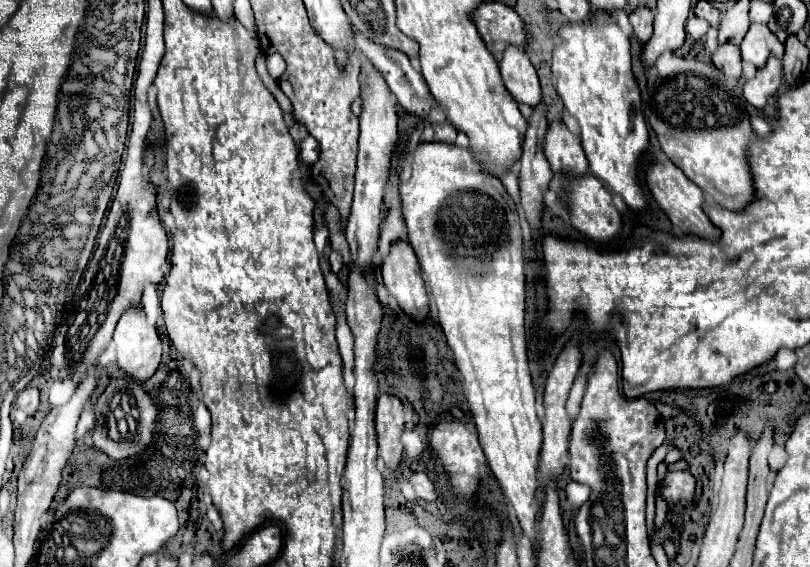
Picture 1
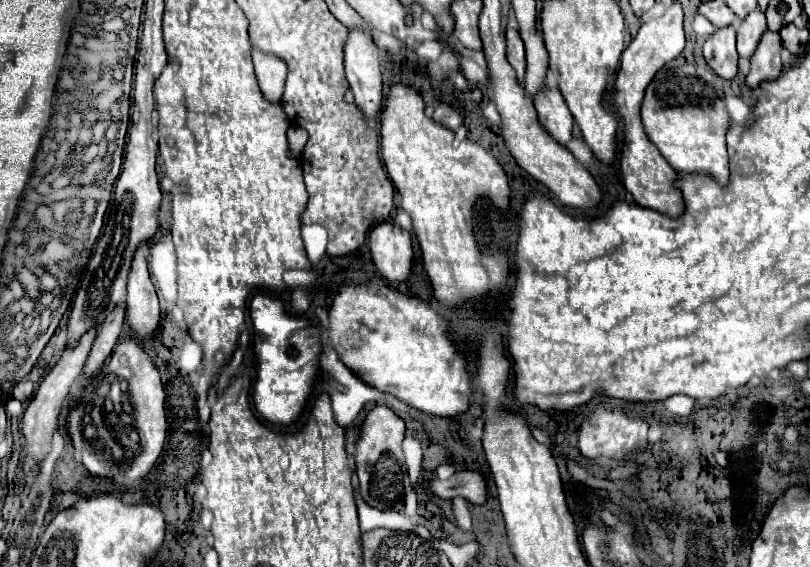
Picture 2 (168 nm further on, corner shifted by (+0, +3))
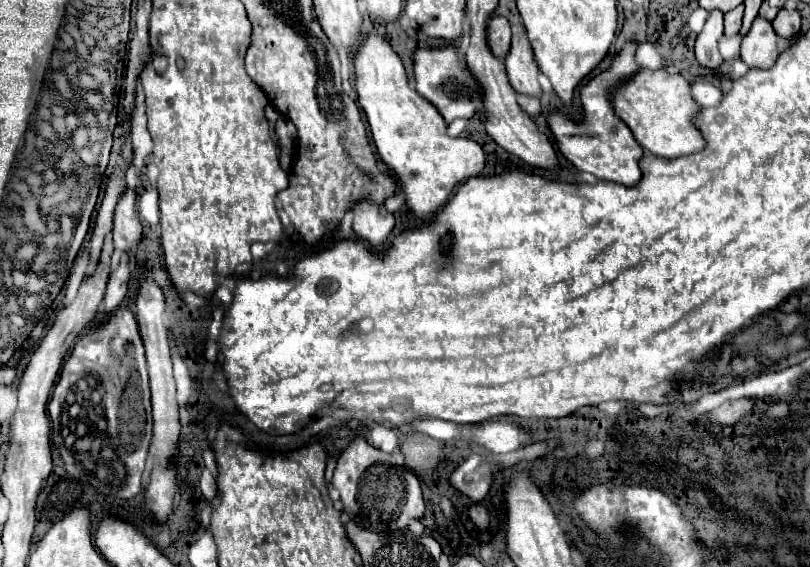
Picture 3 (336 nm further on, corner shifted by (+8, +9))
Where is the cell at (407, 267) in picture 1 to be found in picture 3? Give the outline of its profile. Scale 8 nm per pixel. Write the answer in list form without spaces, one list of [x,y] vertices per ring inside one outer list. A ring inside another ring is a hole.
[[[368,201],[356,203],[352,207],[352,213],[354,213],[354,233],[376,251],[384,249],[394,229],[394,215],[388,213],[384,205],[372,205]]]

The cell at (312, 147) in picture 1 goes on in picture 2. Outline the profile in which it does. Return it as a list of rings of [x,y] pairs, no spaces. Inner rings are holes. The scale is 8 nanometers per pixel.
[[[290,125],[290,129],[288,129],[288,143],[290,143],[290,149],[294,151],[294,153],[302,153],[302,149],[304,149],[304,145],[306,145],[306,141],[308,141],[308,133],[304,131],[304,129],[300,129],[298,125]]]

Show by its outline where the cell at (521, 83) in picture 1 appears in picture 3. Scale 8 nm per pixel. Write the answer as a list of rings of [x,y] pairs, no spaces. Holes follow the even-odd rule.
[[[494,15],[488,23],[488,43],[492,47],[492,53],[498,59],[504,59],[508,55],[510,43],[512,43],[512,29],[506,17]]]

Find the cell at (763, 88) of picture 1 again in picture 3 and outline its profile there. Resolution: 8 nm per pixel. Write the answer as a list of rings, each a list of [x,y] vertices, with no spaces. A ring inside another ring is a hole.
[[[758,17],[752,23],[752,29],[742,37],[740,59],[748,67],[768,69],[772,67],[776,57],[778,57],[778,45],[776,45],[776,33],[772,29],[772,23]]]

